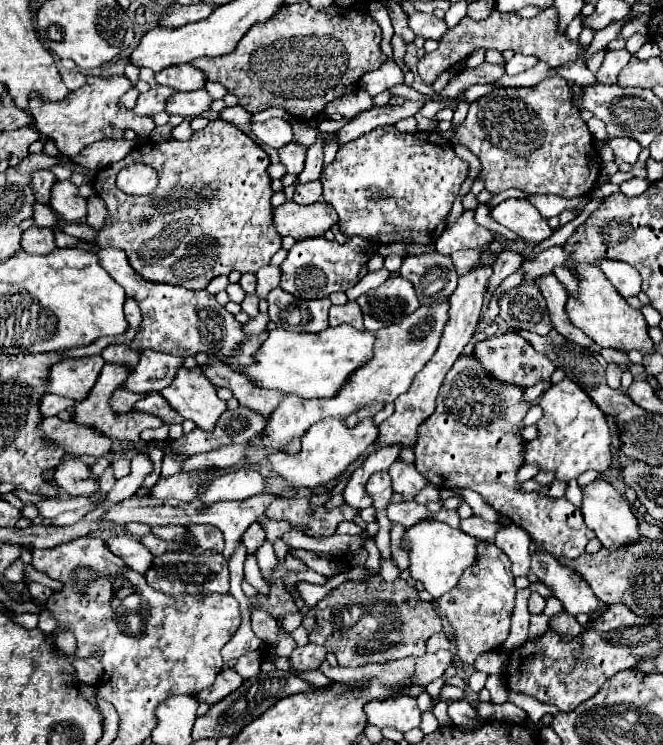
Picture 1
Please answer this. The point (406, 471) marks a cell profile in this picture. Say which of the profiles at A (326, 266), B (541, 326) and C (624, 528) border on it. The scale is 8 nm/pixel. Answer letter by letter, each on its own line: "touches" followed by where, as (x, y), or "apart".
A: apart
B: apart
C: apart

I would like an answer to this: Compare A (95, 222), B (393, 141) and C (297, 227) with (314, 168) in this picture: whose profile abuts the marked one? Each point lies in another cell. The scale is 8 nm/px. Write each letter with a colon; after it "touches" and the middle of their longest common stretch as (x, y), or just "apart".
A: apart
B: touches (321, 171)
C: apart

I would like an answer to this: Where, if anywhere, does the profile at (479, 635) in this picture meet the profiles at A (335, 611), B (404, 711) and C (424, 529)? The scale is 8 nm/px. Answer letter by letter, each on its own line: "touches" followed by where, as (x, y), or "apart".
A: touches (438, 612)
B: apart
C: touches (462, 574)

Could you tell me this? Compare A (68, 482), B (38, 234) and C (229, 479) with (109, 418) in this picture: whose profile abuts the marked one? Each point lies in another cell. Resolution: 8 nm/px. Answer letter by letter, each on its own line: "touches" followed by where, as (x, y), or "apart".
A: apart
B: apart
C: apart

